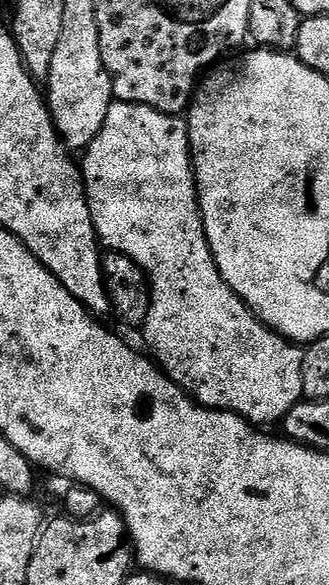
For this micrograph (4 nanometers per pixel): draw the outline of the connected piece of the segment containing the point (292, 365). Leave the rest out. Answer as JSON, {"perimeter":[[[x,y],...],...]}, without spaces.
{"perimeter":[[[114,102],[107,110],[107,122],[103,122],[103,130],[91,142],[91,146],[84,153],[83,175],[85,178],[85,193],[91,210],[91,222],[97,231],[97,239],[102,249],[110,252],[122,252],[131,258],[145,271],[145,277],[149,279],[149,290],[152,292],[151,306],[143,325],[145,340],[149,343],[148,351],[152,359],[156,361],[162,372],[176,382],[188,396],[203,408],[216,410],[218,412],[234,412],[242,416],[254,426],[265,426],[261,424],[273,424],[284,421],[296,404],[302,403],[305,391],[303,390],[303,358],[304,351],[298,345],[285,340],[282,336],[272,332],[265,327],[253,311],[223,282],[219,270],[215,266],[215,258],[211,254],[211,246],[205,237],[205,227],[201,221],[201,205],[197,203],[197,181],[193,178],[193,157],[189,150],[189,125],[181,116],[168,116],[151,106],[142,104],[123,104]]]}

